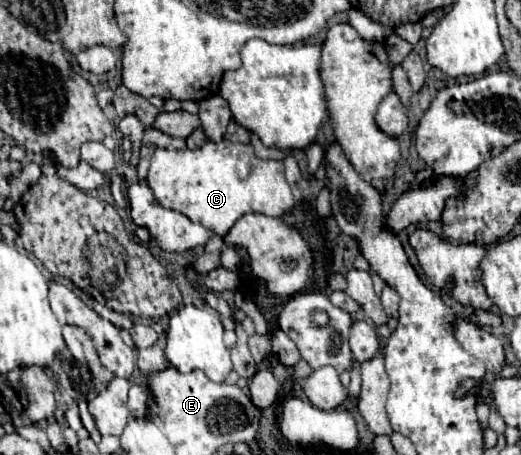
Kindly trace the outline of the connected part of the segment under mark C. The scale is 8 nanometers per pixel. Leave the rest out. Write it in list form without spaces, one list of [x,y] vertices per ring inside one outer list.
[[[226,139],[220,143],[206,141],[194,151],[156,149],[146,183],[160,205],[180,211],[190,221],[204,225],[220,237],[224,237],[246,213],[282,217],[294,207],[292,187],[284,177],[284,163],[258,159],[252,145],[232,143]]]

